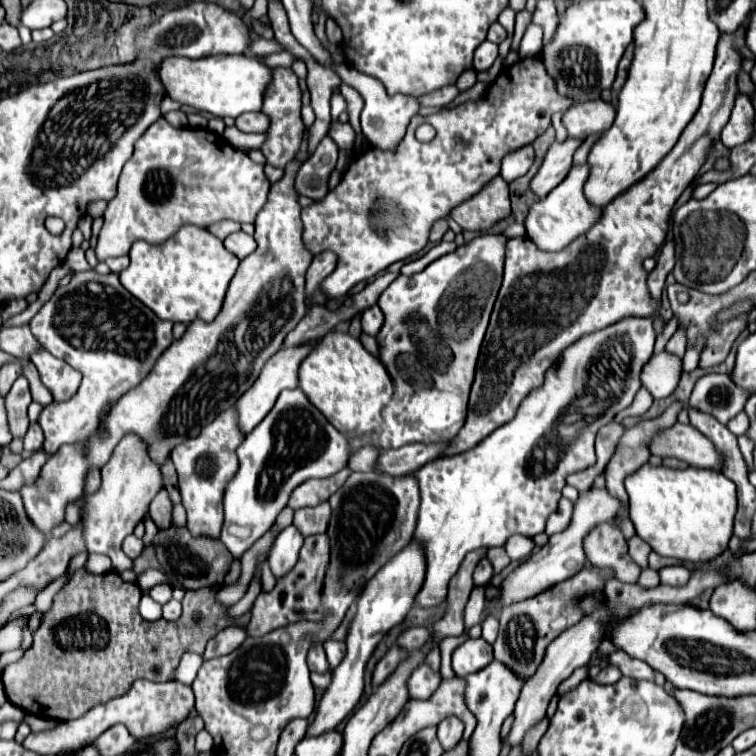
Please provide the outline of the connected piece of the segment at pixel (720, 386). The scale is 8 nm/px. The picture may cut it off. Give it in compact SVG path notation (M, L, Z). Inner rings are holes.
M709 373L697 379L689 405L701 409L703 413L715 415L717 421L725 425L731 417L743 411L745 401L745 393L741 393L741 389L737 389L737 385L729 381L729 375Z

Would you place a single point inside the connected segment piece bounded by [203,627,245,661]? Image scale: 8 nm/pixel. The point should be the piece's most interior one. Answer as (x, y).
(228, 640)

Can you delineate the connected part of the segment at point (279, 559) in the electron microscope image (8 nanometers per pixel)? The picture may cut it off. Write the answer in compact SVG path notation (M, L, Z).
M289 525L279 533L269 551L269 565L275 577L281 577L281 573L287 573L297 563L301 545L303 545L303 535L295 525Z

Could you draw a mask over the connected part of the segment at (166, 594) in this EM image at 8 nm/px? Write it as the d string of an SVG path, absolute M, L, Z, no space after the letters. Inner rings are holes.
M161 583L161 585L155 585L151 591L149 591L149 597L153 599L153 601L157 601L157 603L167 603L169 599L171 599L171 585L167 585L167 583Z

